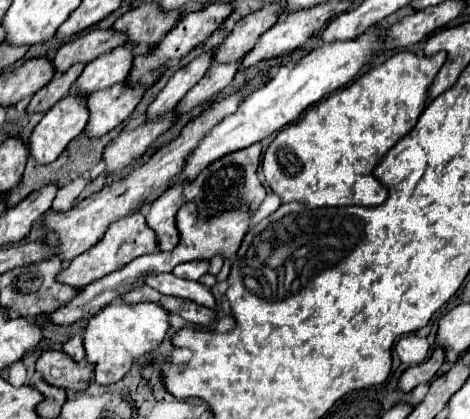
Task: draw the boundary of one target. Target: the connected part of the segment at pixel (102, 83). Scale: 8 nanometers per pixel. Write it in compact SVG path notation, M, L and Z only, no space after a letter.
M127 43L97 57L89 65L85 65L81 77L75 81L75 93L85 97L97 89L107 89L109 85L125 81L125 77L129 75L129 67L133 63L133 55L135 51Z

